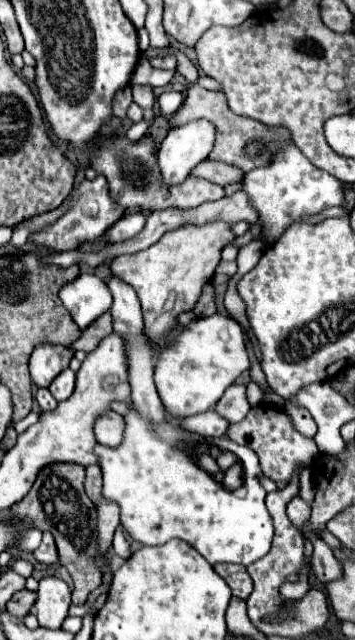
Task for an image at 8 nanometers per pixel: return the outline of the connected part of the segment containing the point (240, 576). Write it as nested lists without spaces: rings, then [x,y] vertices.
[[[223,564],[223,566],[213,566],[215,572],[229,584],[233,596],[247,600],[251,590],[253,590],[253,582],[251,576],[247,574],[245,566],[239,564]]]

